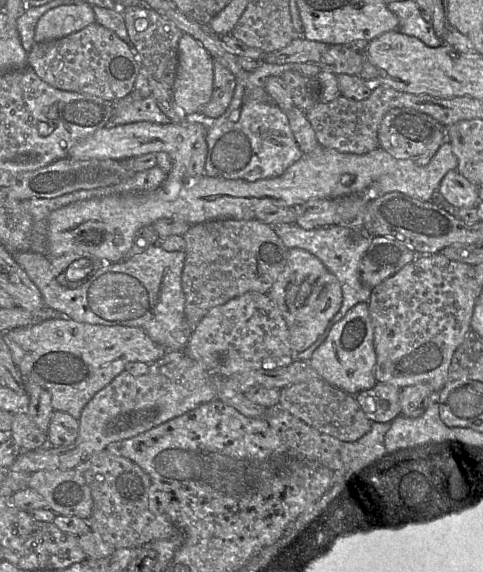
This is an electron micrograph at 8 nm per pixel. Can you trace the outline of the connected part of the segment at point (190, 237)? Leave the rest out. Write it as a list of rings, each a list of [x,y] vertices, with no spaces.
[[[258,220],[208,221],[191,225],[183,237],[186,242],[186,257],[182,271],[182,288],[185,295],[185,315],[192,330],[214,307],[248,292],[269,293],[287,263],[289,249],[271,225]]]

